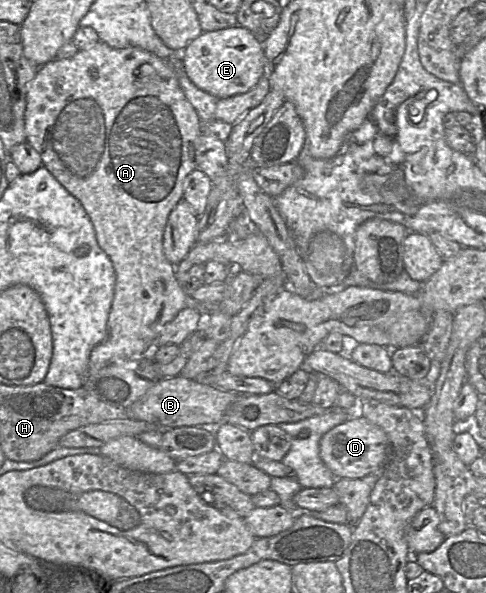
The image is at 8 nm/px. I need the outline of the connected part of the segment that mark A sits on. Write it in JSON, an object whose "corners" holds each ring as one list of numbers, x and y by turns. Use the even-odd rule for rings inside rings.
{"corners":[[98,41,94,46,88,49,78,50,78,52,70,58,55,58,38,68,35,77,28,87,24,121,26,142,40,154,42,165,81,203,94,227,97,243,111,260,116,274,115,290,107,320,106,336,104,340,91,351,88,362,89,371,97,371,116,362,128,362,129,360,136,360,147,354,151,354,155,347,157,337,164,326,182,309,195,309,204,317,213,313,233,316,248,302,254,291,263,281,260,276,242,270,237,271,225,282,227,289,222,300,217,302,201,302,185,292,183,286,175,276,176,266,171,264,163,253,163,234,168,216,172,209,183,198,184,181,186,177,197,168,195,162,197,140,203,129,203,123,197,111,186,98,179,85,176,72,168,61,138,47,113,48,101,41]]}

